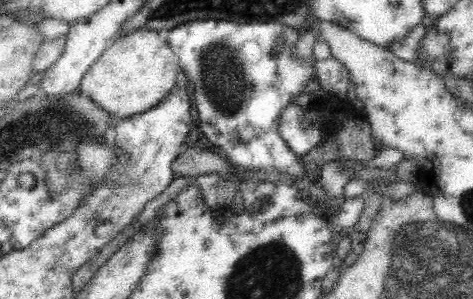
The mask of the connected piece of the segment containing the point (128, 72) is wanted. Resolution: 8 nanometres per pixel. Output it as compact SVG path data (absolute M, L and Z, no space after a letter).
M139 29L112 41L82 78L79 92L104 111L121 118L157 107L172 93L179 72L177 56L167 40L159 36L158 31Z

